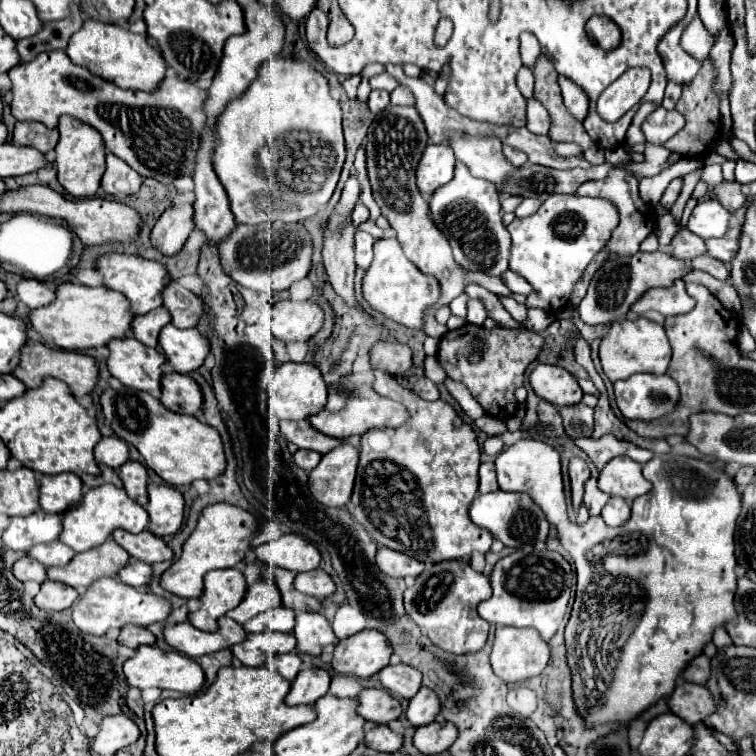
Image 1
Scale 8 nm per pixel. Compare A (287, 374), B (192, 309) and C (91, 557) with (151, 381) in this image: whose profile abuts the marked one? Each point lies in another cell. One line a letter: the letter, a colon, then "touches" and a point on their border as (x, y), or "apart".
A: apart
B: apart
C: apart

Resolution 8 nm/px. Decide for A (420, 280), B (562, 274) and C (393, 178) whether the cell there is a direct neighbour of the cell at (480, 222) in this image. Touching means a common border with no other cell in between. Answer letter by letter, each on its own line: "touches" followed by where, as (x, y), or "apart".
A: apart
B: touches (509, 246)
C: touches (451, 248)

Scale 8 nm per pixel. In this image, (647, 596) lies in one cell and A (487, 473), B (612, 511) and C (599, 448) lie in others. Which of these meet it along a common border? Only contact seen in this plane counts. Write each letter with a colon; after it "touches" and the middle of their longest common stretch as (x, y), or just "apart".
A: touches (496, 474)
B: touches (618, 526)
C: touches (648, 460)

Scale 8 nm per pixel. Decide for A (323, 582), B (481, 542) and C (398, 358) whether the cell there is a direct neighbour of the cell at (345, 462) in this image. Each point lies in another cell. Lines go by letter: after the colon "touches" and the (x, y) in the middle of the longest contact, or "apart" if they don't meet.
A: apart
B: touches (355, 474)
C: apart

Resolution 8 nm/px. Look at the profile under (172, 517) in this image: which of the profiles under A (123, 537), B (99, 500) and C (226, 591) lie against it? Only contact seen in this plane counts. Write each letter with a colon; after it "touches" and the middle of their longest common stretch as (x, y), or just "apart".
A: touches (153, 533)
B: touches (147, 516)
C: apart

